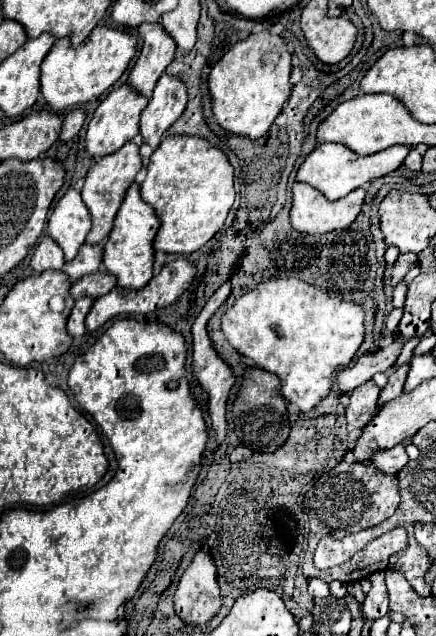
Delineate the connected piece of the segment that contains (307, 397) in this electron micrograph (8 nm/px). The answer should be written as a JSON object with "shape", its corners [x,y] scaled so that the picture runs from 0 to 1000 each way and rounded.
{"shape":[[[640,437],[557,462],[507,500],[507,519],[548,557],[640,591],[658,632],[686,638],[690,648],[713,648],[759,613],[764,588],[796,575],[823,550],[833,487],[819,478],[750,465],[704,443]]]}

